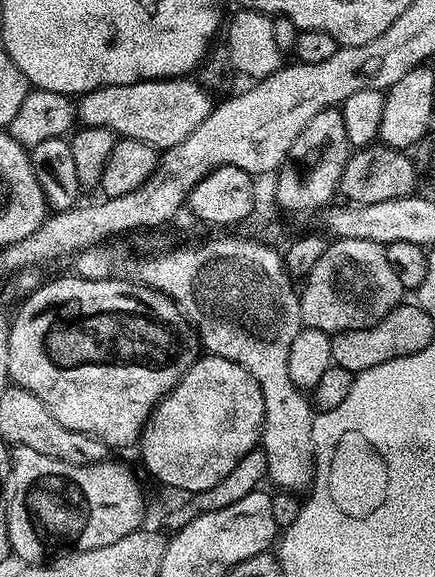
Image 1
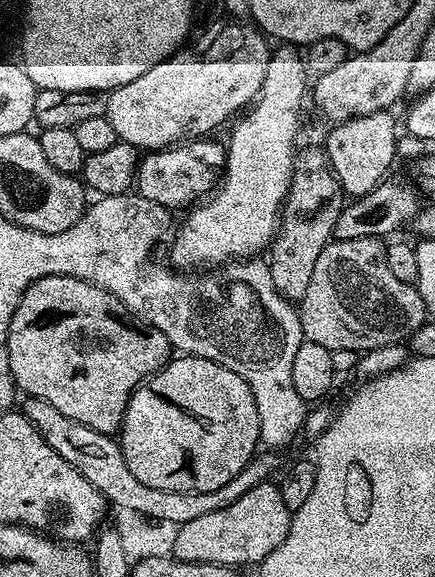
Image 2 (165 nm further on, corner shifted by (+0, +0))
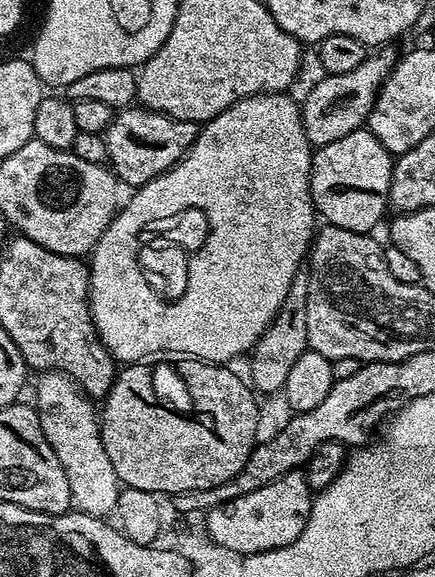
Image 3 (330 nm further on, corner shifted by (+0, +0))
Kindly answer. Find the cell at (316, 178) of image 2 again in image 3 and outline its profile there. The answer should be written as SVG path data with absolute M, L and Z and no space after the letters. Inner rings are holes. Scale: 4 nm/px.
M300 271L290 282L290 290L286 290L286 302L278 310L273 318L271 326L258 338L250 353L252 360L252 376L250 384L257 393L279 393L284 387L287 376L290 374L294 362L302 358L302 354L309 351L308 335L306 334L306 298L308 297L308 273Z

